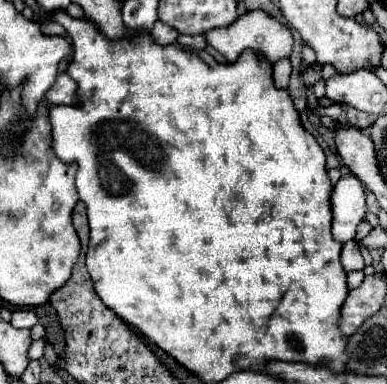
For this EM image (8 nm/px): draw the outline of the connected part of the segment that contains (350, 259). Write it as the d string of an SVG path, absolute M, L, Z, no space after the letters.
M349 241L343 245L343 251L341 251L341 265L345 269L345 273L349 271L355 271L355 269L363 269L363 257L359 253L359 245L355 241Z

